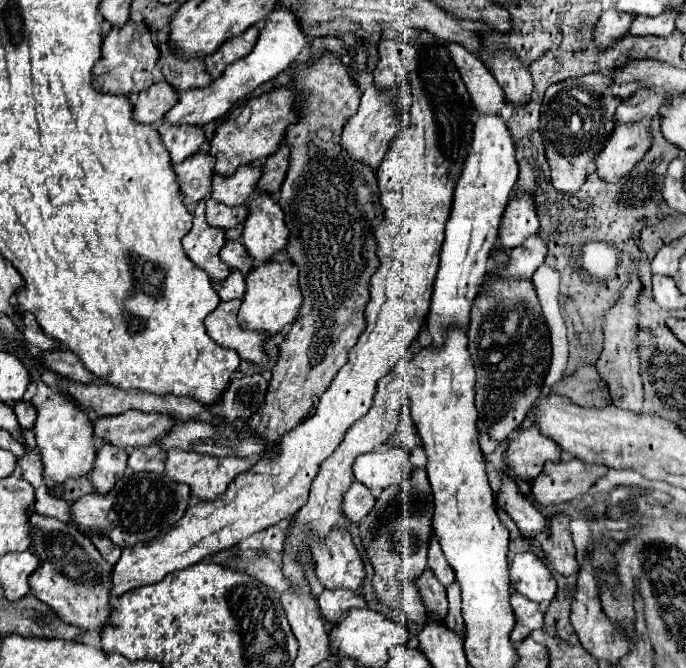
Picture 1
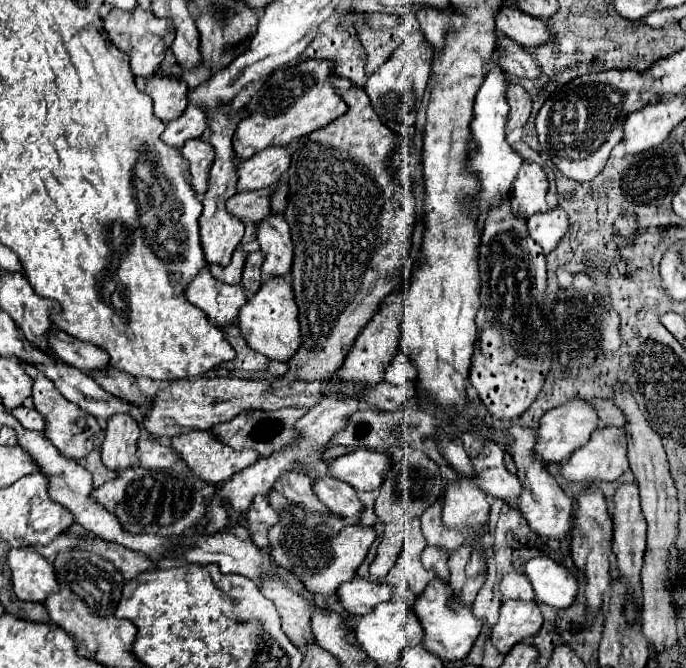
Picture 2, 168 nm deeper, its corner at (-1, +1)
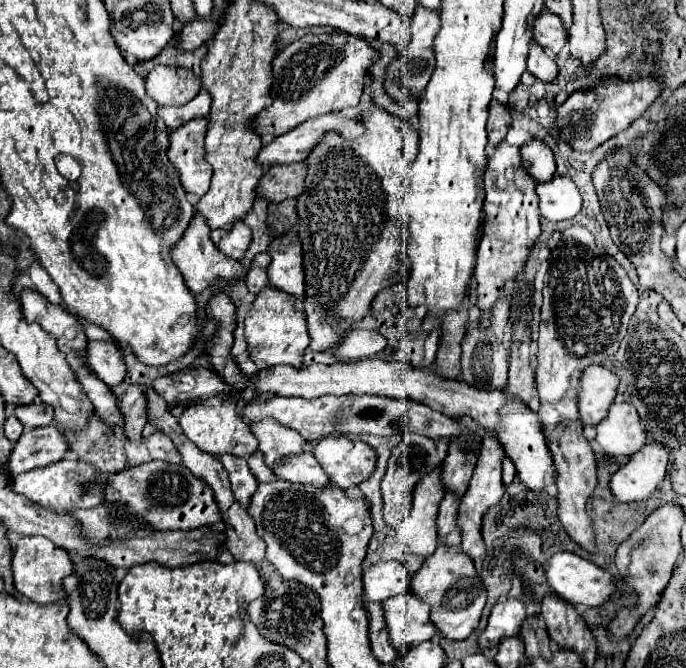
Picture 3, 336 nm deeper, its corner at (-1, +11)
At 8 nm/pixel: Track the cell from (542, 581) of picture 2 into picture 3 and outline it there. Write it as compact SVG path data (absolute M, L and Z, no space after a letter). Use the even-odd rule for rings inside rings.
M559 551L545 563L543 569L545 569L545 577L547 577L547 583L553 589L553 593L557 593L561 599L565 599L569 603L585 605L585 607L597 607L597 605L605 603L613 593L611 575L607 571L599 569L597 565L593 565L591 561L581 559L575 553Z

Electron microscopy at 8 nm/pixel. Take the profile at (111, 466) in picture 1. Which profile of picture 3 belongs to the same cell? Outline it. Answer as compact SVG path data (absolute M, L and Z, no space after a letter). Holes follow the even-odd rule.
M131 385L119 403L119 409L125 419L125 427L123 427L125 437L129 441L141 443L141 433L143 433L143 427L147 425L145 403L147 401L145 401L145 393L141 385Z

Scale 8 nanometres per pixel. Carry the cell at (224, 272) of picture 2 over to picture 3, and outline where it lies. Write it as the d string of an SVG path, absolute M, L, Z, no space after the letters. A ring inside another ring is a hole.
M237 221L231 231L221 231L221 229L211 231L211 239L223 255L239 261L239 259L243 259L247 247L251 243L251 229L247 225L243 225L243 221Z

